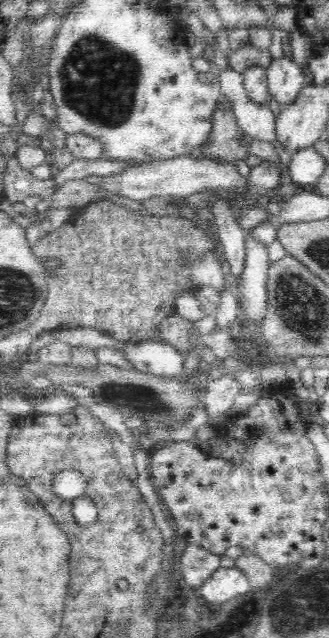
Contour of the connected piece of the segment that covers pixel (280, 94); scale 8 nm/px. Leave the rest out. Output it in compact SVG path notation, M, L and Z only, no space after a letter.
M290 57L273 59L267 66L267 85L269 93L274 96L280 106L291 105L307 84L302 67L292 61Z

